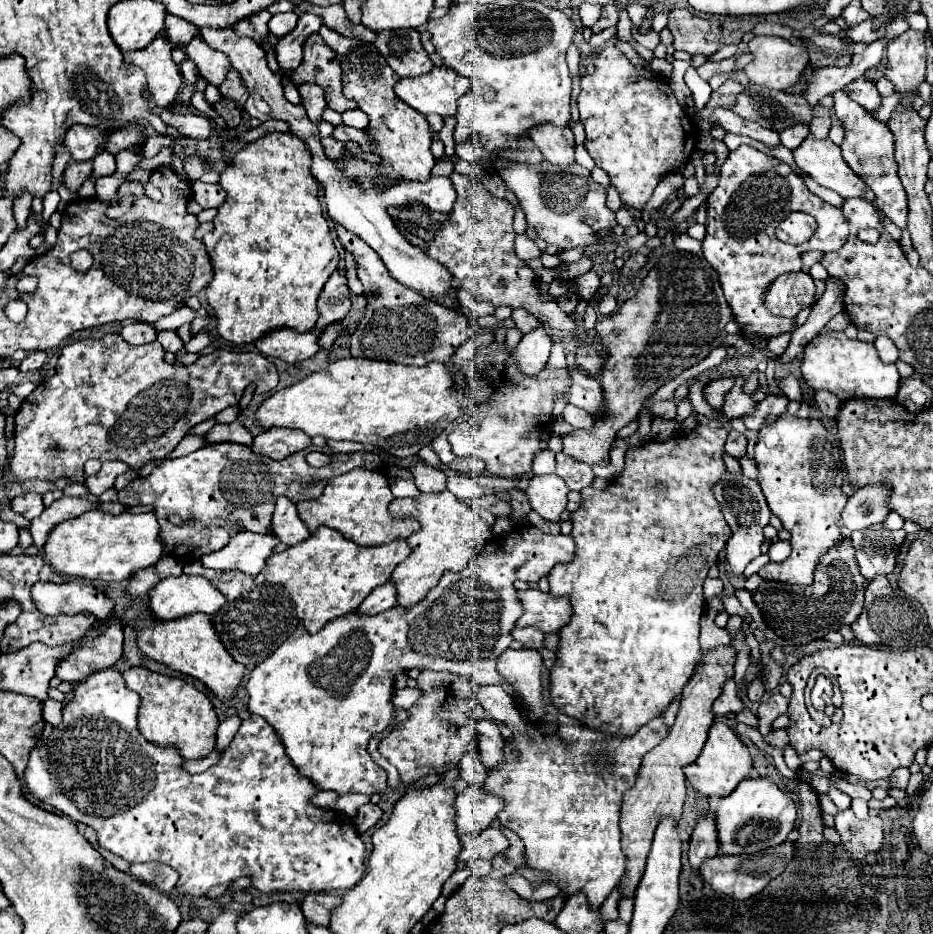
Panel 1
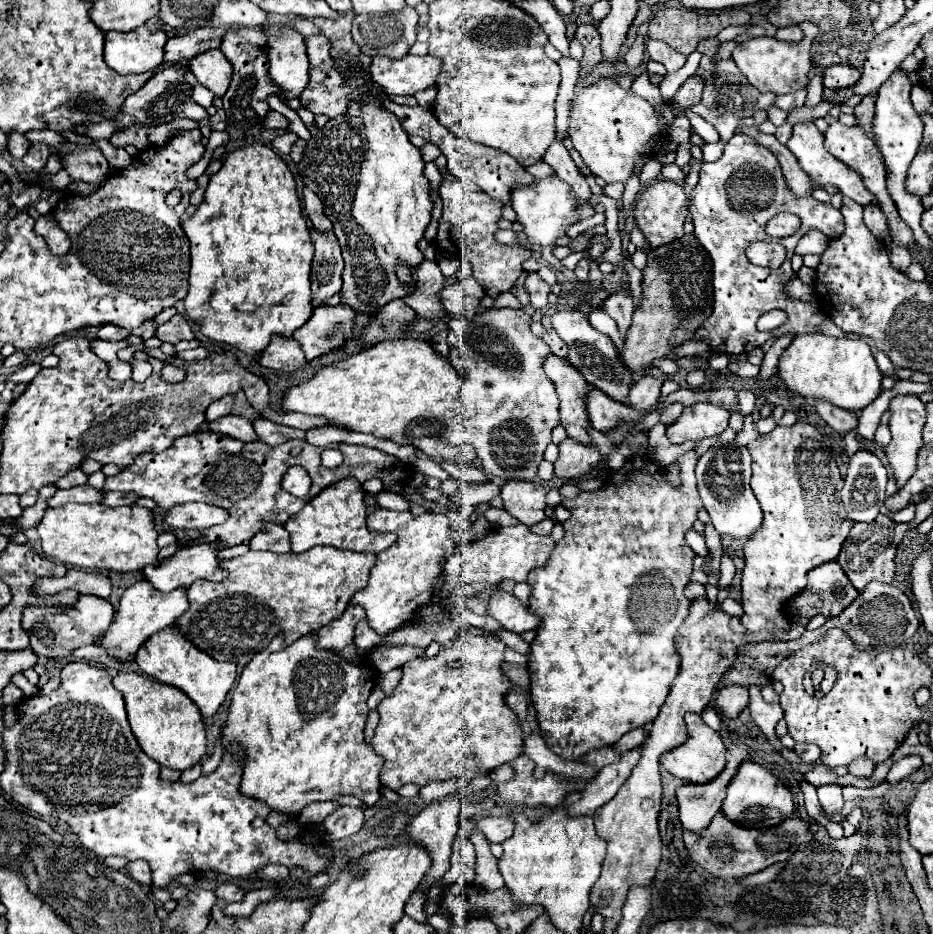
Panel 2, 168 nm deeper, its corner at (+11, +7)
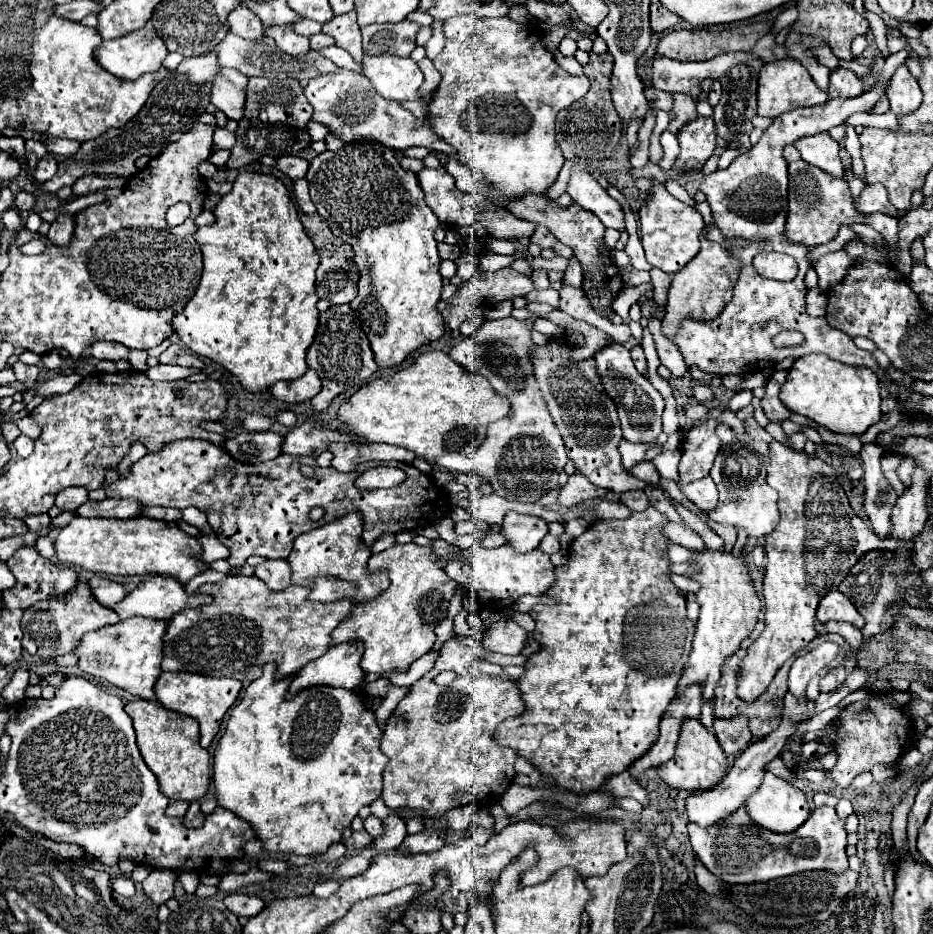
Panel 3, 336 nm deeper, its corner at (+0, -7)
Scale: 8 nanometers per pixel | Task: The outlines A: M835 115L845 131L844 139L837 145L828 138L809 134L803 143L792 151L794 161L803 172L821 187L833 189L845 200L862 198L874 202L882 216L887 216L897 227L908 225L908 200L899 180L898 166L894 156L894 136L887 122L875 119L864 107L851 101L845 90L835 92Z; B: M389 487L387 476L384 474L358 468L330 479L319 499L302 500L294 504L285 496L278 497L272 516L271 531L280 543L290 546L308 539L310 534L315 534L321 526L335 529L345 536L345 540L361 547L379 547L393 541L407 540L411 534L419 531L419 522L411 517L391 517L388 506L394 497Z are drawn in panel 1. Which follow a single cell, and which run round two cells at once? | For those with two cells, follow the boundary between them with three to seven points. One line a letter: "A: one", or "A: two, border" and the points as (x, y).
A: two, border (840, 145), (839, 149), (842, 159), (871, 189), (874, 200)
B: two, border (296, 504), (297, 514), (309, 534)

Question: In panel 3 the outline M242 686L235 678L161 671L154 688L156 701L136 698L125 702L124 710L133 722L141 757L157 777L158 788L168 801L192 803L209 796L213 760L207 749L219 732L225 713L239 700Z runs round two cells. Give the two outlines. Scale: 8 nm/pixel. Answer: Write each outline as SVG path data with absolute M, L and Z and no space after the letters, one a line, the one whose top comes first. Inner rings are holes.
M161 671L159 679L155 685L154 691L156 701L167 708L195 718L199 724L199 744L203 749L208 749L213 738L219 732L221 720L225 713L229 712L241 696L243 683L235 678L213 678L187 672L167 673Z
M131 700L124 710L131 717L136 743L145 765L157 777L159 790L170 800L192 803L209 796L212 786L212 758L199 744L199 724L195 718L167 710L157 701Z

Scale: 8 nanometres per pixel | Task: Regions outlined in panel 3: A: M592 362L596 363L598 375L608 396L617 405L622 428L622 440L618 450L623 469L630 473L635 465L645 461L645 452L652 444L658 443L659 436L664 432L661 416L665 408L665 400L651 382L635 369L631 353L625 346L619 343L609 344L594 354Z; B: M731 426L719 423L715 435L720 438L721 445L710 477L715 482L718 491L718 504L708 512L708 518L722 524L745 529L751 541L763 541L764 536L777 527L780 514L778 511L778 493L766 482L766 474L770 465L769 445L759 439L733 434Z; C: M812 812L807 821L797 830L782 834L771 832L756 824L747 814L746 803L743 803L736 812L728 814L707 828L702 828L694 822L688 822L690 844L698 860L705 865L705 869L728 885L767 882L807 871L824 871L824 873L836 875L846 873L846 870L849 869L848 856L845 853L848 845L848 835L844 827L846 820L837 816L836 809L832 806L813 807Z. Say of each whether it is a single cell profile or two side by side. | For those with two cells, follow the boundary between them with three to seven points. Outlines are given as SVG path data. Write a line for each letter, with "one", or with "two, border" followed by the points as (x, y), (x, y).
A: two, border (622, 439), (636, 442), (650, 445)
B: one
C: one

